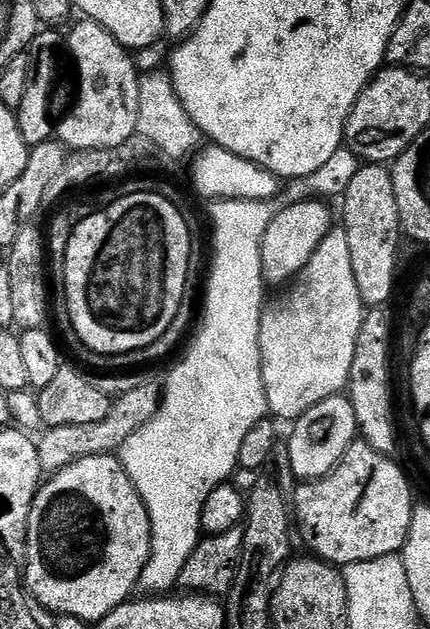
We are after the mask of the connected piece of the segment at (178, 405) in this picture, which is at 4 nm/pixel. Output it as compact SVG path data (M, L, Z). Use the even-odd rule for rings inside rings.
M341 149L337 151L334 157L332 157L326 165L321 167L321 169L316 170L313 174L308 175L306 178L289 180L281 188L279 195L277 195L275 199L267 199L266 201L234 201L233 199L222 199L211 204L212 227L216 230L216 236L213 237L212 243L216 246L216 256L212 259L212 272L208 275L208 296L204 299L204 324L201 325L200 332L197 333L196 340L192 343L192 348L185 353L184 360L169 373L168 380L166 380L165 383L162 383L160 408L157 409L155 417L150 421L146 421L146 425L142 425L142 429L135 431L134 434L120 446L118 452L120 464L126 469L130 481L138 489L138 493L142 497L142 501L150 513L150 525L152 526L152 555L148 558L146 569L142 569L142 577L138 584L141 592L168 593L179 584L182 569L186 566L186 561L190 561L190 553L194 553L194 549L198 546L202 538L200 522L202 521L202 505L206 505L206 497L210 497L210 493L214 493L214 489L220 486L220 484L227 483L233 478L231 476L232 470L237 470L240 462L242 441L246 438L246 433L250 433L250 429L254 429L254 425L258 425L258 421L262 421L269 414L268 398L266 397L264 382L262 381L262 361L260 360L260 319L264 315L264 308L266 306L266 298L264 299L266 284L264 282L264 266L262 265L262 241L264 240L264 234L270 225L270 221L274 221L274 217L277 213L283 211L285 207L305 203L311 197L318 196L322 199L327 199L326 197L342 197L359 166L359 162L350 151Z

